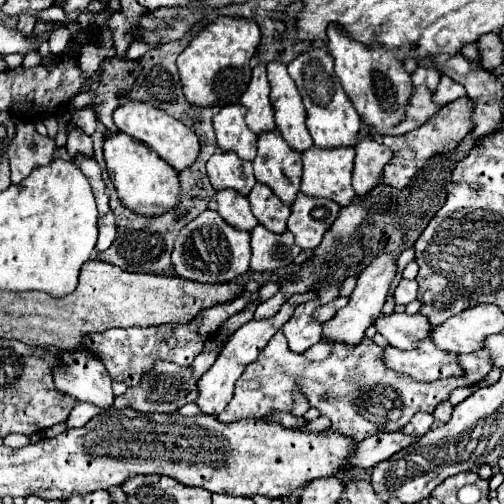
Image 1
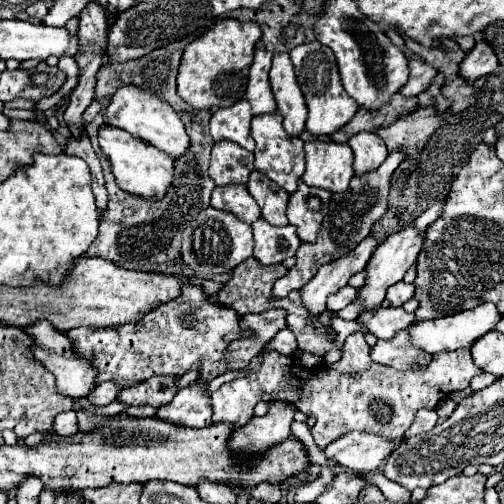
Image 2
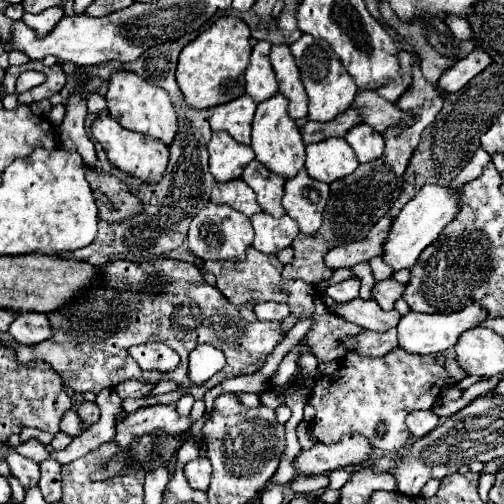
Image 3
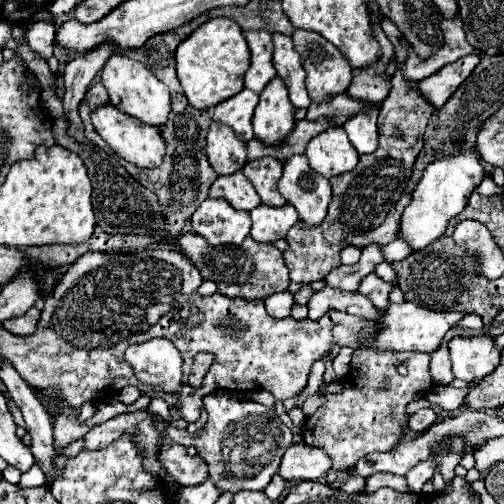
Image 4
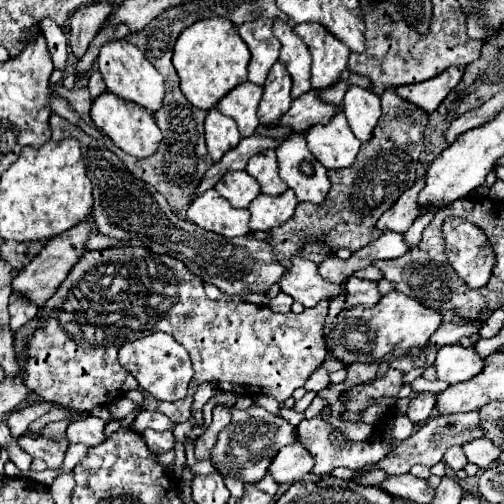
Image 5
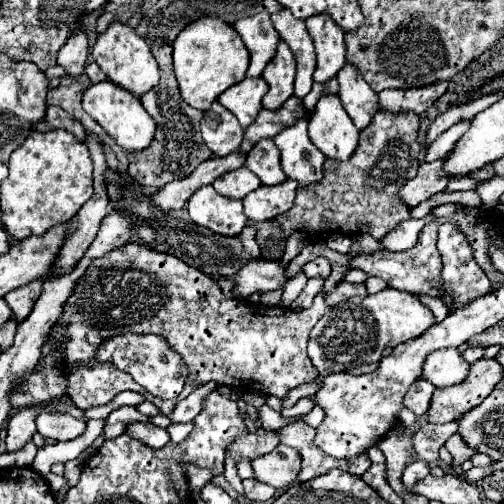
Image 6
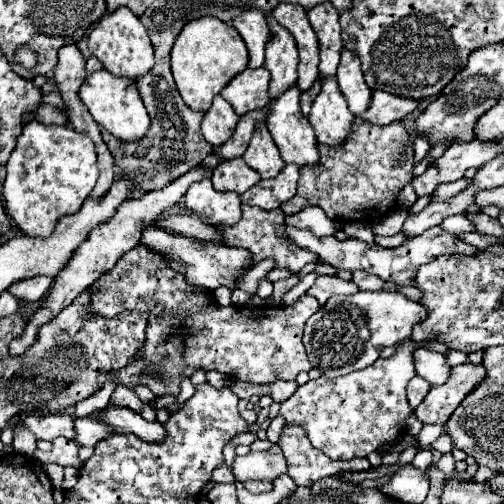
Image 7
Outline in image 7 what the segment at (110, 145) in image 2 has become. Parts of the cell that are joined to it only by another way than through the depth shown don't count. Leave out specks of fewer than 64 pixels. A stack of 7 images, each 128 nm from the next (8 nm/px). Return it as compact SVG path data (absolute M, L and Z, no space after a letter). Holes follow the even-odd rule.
M108 70L88 74L84 86L80 88L80 100L100 126L104 126L112 136L116 136L122 142L136 142L150 128L150 118L140 100L136 84L126 78L112 76Z

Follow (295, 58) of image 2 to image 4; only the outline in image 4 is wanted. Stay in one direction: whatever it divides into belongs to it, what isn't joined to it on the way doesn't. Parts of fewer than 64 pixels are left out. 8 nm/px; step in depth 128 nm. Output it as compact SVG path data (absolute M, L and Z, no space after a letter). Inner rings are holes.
M294 30L292 34L294 48L302 58L302 68L306 70L306 88L314 102L328 102L338 94L344 94L348 86L352 84L352 68L344 56L340 56L340 50L334 48L334 44L328 44L320 34L308 32L308 30Z

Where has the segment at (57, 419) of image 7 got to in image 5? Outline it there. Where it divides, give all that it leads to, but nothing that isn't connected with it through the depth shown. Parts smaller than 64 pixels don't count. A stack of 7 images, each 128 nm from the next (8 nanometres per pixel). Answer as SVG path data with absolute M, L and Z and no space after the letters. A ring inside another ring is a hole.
M86 418L86 420L80 420L80 422L72 422L66 430L68 434L68 440L70 442L80 442L84 446L98 446L104 442L104 428L106 428L106 422L102 418Z

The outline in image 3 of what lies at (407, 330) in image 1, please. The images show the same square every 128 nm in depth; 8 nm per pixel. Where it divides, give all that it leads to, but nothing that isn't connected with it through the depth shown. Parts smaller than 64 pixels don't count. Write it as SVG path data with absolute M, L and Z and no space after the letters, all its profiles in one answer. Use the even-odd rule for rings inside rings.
M352 300L352 302L346 302L346 304L336 304L338 306L338 314L348 320L348 322L354 322L366 330L372 330L372 332L386 332L390 328L396 328L398 326L398 320L400 320L400 314L396 310L390 310L390 312L384 312L376 300Z

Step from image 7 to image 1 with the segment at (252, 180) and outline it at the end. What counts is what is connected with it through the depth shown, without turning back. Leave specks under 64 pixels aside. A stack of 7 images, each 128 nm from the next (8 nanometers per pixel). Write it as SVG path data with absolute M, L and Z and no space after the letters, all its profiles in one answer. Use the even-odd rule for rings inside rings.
M220 190L220 192L216 192L212 196L208 208L216 210L230 226L234 226L238 230L250 232L258 224L258 220L254 218L254 214L250 210L248 198L238 194L238 192L232 192L232 190Z

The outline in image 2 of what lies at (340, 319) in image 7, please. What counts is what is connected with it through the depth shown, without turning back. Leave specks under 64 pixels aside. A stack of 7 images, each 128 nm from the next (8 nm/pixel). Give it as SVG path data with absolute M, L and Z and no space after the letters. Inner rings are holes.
M492 302L480 304L472 310L464 310L458 312L454 316L446 316L446 318L436 318L436 320L426 320L426 322L416 322L412 324L412 328L408 328L412 344L422 348L424 352L436 354L436 352L452 352L452 350L460 350L460 348L470 348L480 336L484 336L486 332L494 330L494 326L500 320L500 312Z

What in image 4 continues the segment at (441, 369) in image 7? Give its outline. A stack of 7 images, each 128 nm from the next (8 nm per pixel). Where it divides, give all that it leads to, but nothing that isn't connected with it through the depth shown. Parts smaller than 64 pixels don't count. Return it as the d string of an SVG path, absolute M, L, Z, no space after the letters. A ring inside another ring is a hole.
M492 336L452 338L448 348L454 376L466 382L488 376L500 362L500 348Z

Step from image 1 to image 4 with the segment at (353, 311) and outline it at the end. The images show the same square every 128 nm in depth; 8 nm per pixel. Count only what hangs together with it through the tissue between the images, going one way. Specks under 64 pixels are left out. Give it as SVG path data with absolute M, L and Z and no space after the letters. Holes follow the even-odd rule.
M474 150L432 162L424 170L424 176L420 178L418 186L412 192L410 204L402 212L400 238L410 246L412 252L426 248L430 242L440 238L446 232L448 222L466 208L472 190L482 180L484 180L484 168L480 166L480 154Z

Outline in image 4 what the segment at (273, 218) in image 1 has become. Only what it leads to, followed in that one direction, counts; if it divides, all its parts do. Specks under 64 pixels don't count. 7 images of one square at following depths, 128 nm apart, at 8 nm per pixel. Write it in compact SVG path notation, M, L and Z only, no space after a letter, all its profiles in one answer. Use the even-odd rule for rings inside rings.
M272 156L250 160L242 168L242 172L254 184L256 192L260 194L260 198L266 206L280 208L280 206L286 204L286 200L280 196L280 192L276 188L278 180L280 180L280 172L282 172L282 162L280 160L276 160Z

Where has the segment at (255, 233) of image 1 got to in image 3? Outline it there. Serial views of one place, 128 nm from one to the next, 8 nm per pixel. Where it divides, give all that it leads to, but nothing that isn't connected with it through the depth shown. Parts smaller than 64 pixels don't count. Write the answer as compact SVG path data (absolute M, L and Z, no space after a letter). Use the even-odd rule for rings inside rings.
M260 212L250 220L256 232L254 248L264 254L278 254L280 250L292 246L292 240L298 236L298 224L294 224L294 220L288 216L274 218L266 212Z

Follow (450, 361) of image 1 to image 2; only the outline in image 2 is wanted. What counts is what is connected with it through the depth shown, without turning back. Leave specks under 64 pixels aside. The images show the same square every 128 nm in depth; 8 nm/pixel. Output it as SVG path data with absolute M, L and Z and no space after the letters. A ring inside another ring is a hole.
M406 330L398 332L392 340L378 340L378 344L372 348L372 360L390 368L424 368L428 360L432 360L432 354L420 352L410 342L410 336Z

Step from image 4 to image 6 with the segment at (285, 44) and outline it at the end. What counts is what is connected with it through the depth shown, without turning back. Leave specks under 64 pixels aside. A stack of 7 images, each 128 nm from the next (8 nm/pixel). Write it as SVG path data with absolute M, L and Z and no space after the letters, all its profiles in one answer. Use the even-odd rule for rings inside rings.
M286 8L272 14L272 24L280 38L288 44L296 58L296 82L294 82L294 96L304 98L312 88L312 74L316 66L316 54L312 38L306 32L306 26L302 20L294 18L292 12Z

